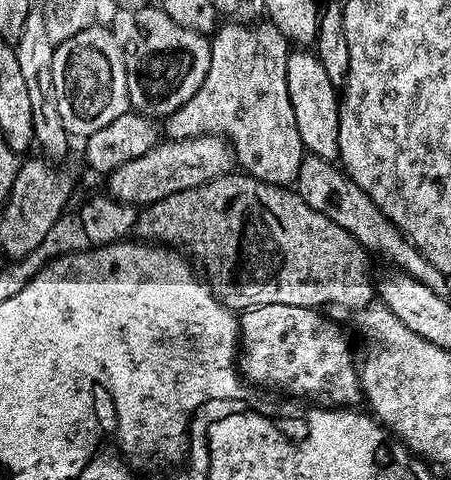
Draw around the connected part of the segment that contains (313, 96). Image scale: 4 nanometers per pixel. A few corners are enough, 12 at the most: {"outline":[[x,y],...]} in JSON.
{"outline":[[311,50],[287,54],[289,102],[310,155],[339,160],[340,93]]}

